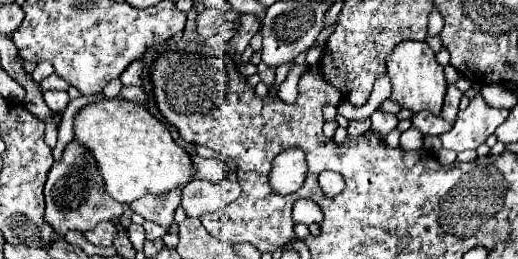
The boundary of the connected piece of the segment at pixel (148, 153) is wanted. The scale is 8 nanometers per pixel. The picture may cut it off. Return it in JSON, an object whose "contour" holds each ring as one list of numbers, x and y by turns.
{"contour":[[104,99,84,107,76,113,74,137,94,153,106,191,118,203,132,203,148,193,166,195,196,179,188,151,172,139,164,123,132,101]]}

